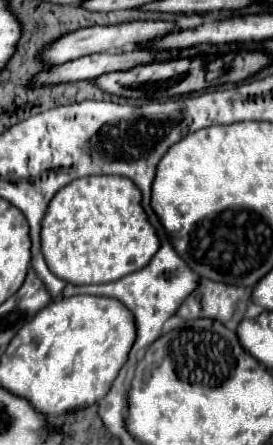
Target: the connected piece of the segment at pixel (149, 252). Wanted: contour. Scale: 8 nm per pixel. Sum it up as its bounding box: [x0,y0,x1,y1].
[40,176,160,286]

